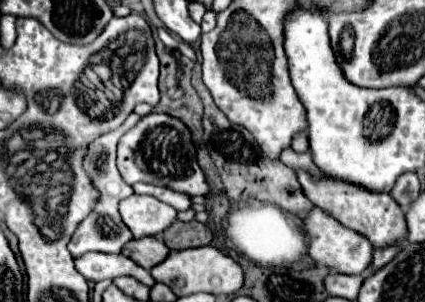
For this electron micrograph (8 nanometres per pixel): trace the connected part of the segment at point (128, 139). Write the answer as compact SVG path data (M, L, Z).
M149 113L141 117L139 123L121 137L117 147L117 169L129 185L143 181L183 191L191 197L207 195L211 191L197 163L197 149L191 139L191 131L181 119L175 119L167 113Z

